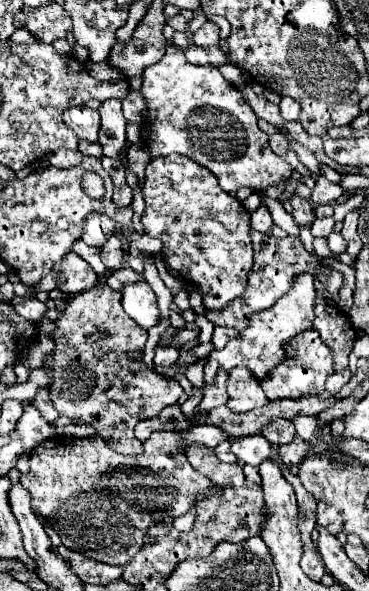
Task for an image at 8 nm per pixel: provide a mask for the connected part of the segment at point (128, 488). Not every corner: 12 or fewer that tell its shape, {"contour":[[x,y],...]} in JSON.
{"contour":[[157,431],[141,455],[55,435],[21,475],[67,549],[125,565],[211,489]]}

